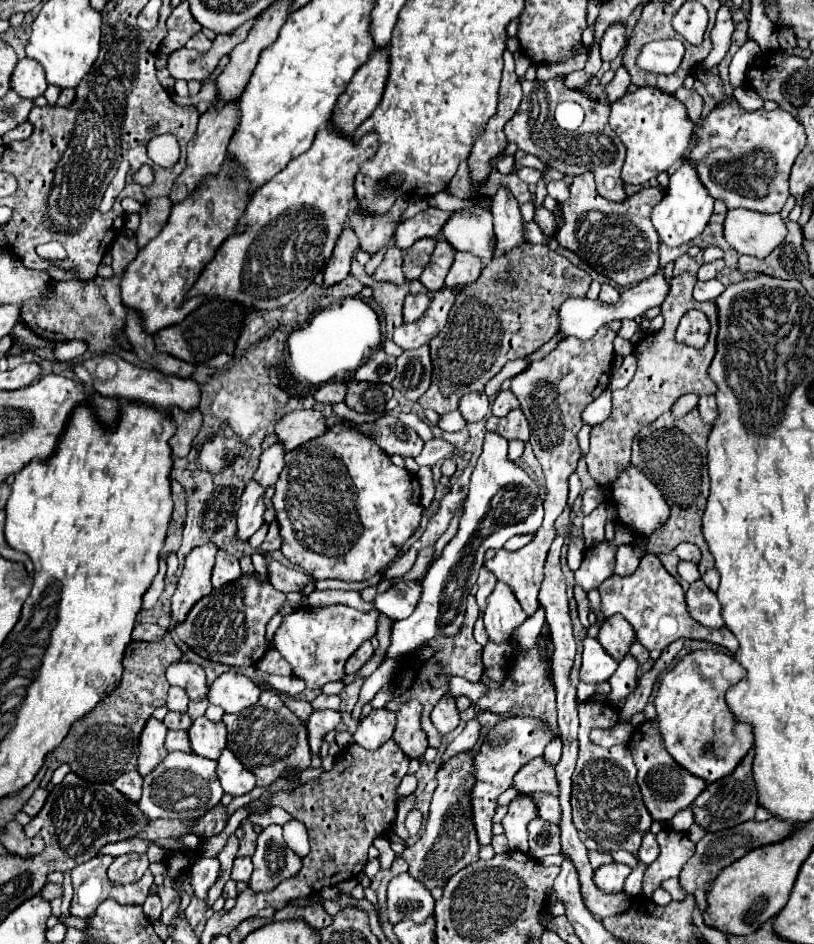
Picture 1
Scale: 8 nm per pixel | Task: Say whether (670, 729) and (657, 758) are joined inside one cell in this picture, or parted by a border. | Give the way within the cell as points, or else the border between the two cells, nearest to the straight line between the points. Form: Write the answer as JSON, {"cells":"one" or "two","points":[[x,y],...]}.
{"cells":"two","points":[[655,721],[657,722],[666,752],[682,768],[685,768],[690,774],[705,780],[707,784]]}

